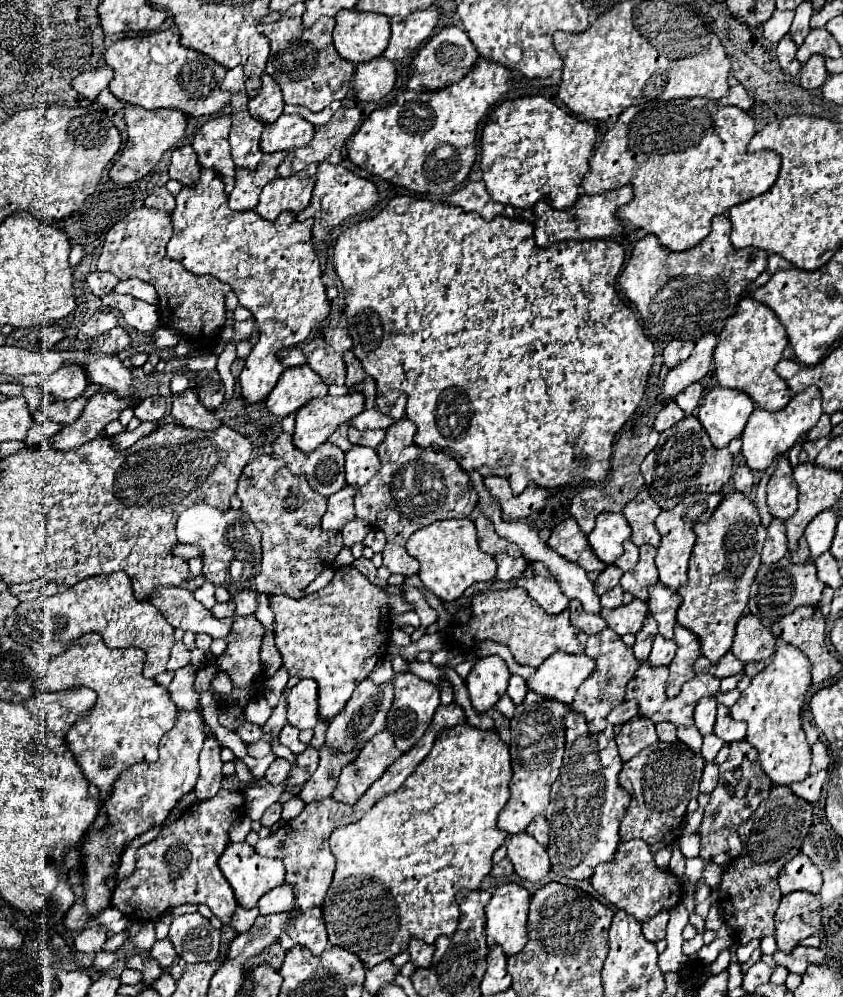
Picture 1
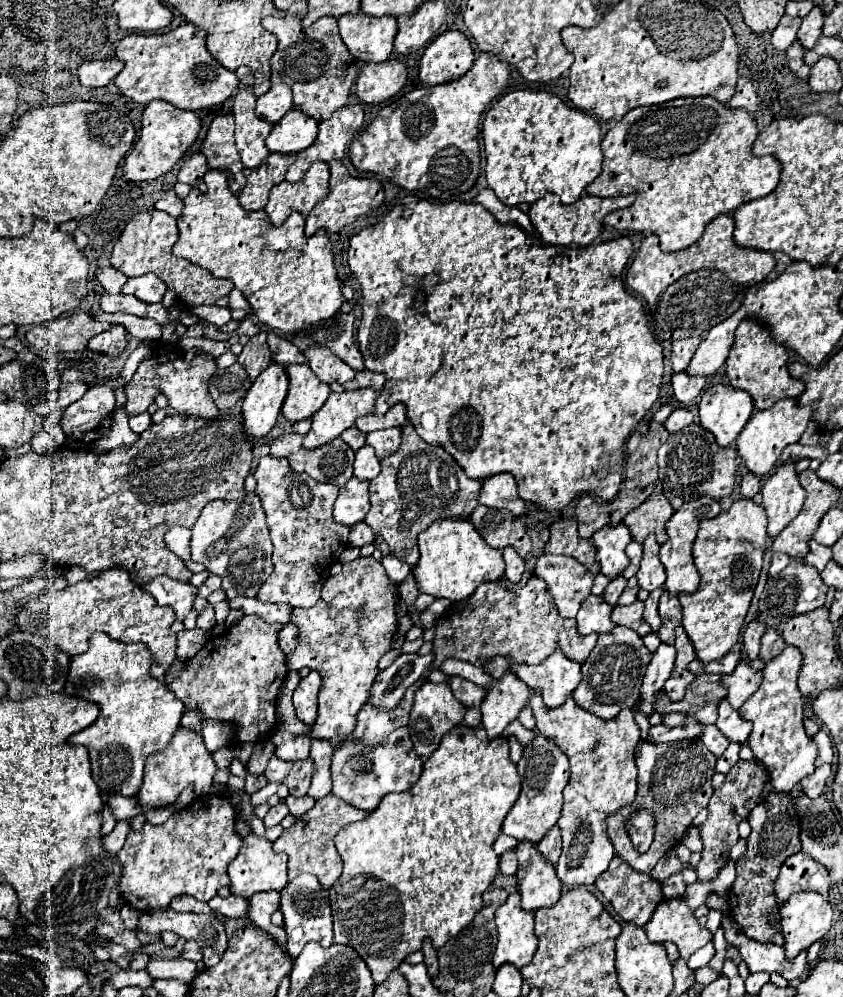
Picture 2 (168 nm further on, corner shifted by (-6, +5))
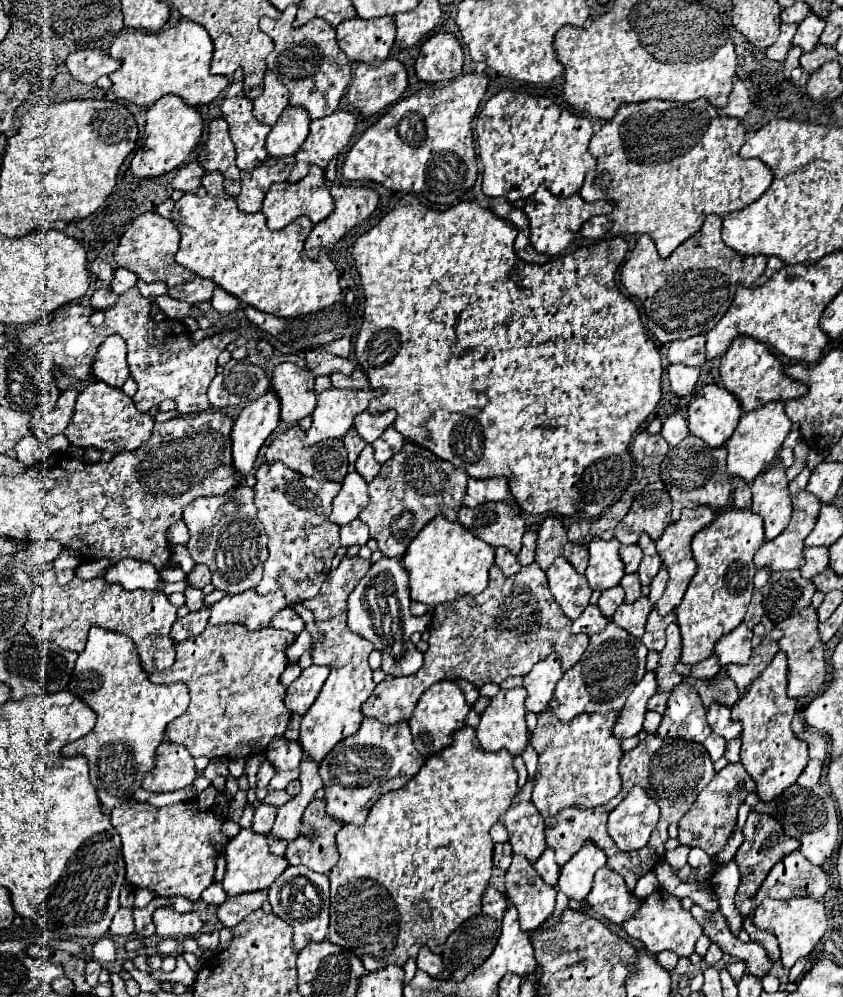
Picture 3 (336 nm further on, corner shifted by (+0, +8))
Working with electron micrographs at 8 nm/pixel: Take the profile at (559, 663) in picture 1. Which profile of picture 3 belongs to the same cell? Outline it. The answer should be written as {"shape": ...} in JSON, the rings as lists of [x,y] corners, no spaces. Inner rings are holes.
{"shape":[[[551,653],[545,661],[533,665],[533,669],[525,675],[525,683],[523,683],[527,689],[525,709],[533,713],[545,711],[555,693],[555,685],[561,677],[563,677],[563,669],[555,653]]]}

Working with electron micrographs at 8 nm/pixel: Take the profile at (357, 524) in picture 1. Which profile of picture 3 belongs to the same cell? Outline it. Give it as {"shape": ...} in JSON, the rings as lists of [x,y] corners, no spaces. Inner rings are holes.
{"shape":[[[355,519],[341,527],[341,547],[365,545],[369,541],[369,529],[361,519]]]}

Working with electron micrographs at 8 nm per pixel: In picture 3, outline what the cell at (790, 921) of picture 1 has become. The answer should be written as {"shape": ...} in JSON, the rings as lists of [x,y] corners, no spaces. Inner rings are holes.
{"shape":[[[791,897],[789,901],[779,901],[779,899],[765,899],[755,915],[753,921],[757,927],[771,931],[777,941],[779,941],[779,949],[781,949],[781,963],[789,969],[793,967],[793,963],[801,957],[807,957],[815,943],[823,937],[823,933],[827,931],[827,915],[825,915],[825,907],[821,901],[813,899],[813,897]]]}

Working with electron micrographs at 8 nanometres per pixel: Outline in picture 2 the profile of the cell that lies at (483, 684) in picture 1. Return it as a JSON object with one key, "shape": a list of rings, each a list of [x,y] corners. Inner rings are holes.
{"shape":[[[505,674],[503,680],[497,680],[489,690],[487,698],[481,704],[483,714],[483,728],[487,730],[487,736],[499,738],[505,728],[517,720],[519,712],[527,706],[531,696],[531,688],[523,684],[515,674]]]}

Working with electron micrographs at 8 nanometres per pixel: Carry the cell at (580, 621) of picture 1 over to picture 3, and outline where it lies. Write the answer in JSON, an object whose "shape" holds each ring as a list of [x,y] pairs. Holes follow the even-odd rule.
{"shape":[[[587,605],[587,609],[583,611],[583,615],[573,621],[571,631],[573,633],[587,633],[587,635],[601,633],[605,629],[607,621],[609,619],[603,613],[599,613],[599,607],[597,605]]]}

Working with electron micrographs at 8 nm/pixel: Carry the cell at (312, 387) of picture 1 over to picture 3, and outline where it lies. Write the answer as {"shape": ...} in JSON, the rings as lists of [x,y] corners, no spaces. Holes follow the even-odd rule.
{"shape":[[[281,363],[273,371],[273,389],[281,401],[281,421],[293,425],[295,421],[313,413],[315,395],[315,375],[295,363]]]}

